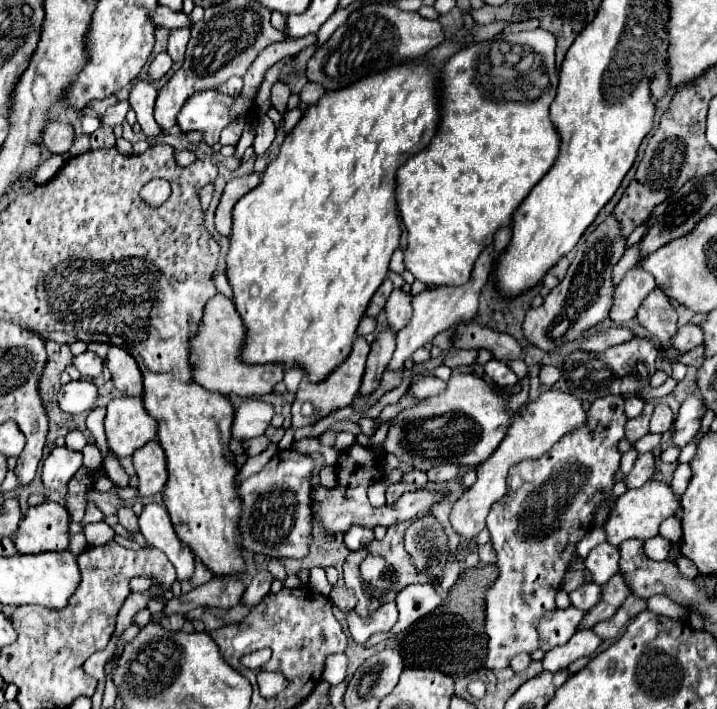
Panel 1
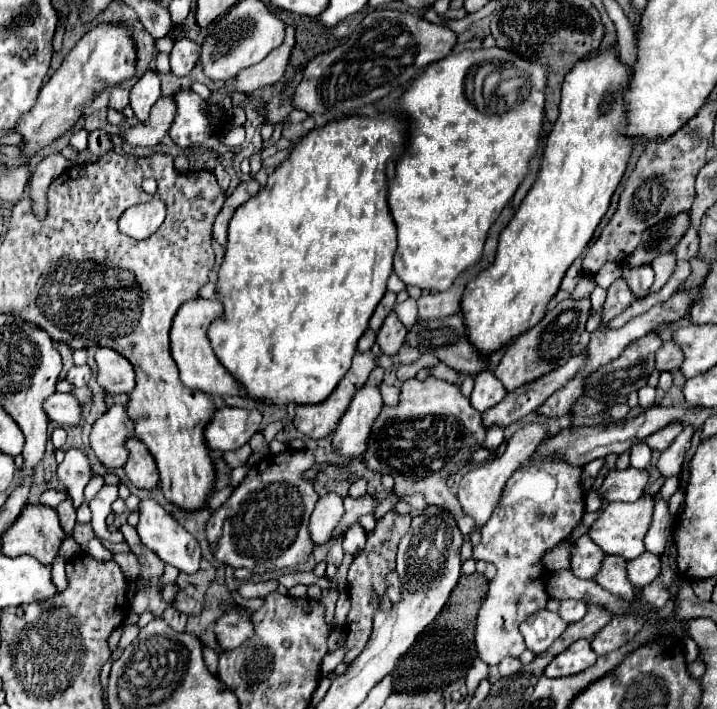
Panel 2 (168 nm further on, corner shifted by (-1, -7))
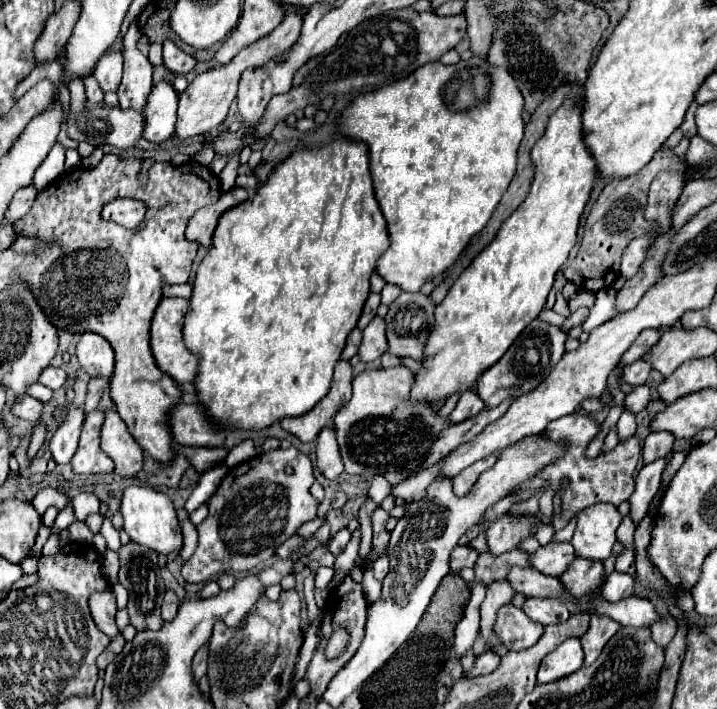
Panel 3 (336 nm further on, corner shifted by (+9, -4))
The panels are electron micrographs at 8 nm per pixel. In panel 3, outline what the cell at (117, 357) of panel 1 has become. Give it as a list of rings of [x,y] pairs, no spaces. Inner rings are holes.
[[[85,332],[77,344],[77,356],[81,368],[91,378],[111,378],[115,368],[115,352],[111,344],[99,334]]]

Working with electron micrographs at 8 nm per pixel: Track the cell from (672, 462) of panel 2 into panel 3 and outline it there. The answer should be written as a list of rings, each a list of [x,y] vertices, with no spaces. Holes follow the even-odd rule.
[[[661,458],[661,460],[653,460],[653,462],[645,464],[639,470],[637,480],[635,480],[635,492],[629,498],[629,502],[631,502],[631,518],[633,518],[635,524],[639,524],[641,518],[645,518],[649,502],[653,500],[653,496],[659,490],[665,466],[667,466],[667,460]]]

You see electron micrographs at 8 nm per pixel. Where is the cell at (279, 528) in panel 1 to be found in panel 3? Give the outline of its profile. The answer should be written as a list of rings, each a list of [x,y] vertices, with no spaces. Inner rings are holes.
[[[295,446],[263,452],[233,466],[217,492],[209,498],[209,516],[197,526],[199,546],[183,564],[183,578],[191,584],[199,584],[217,572],[245,572],[271,560],[277,548],[293,536],[301,524],[317,516],[319,502],[309,492],[313,482],[311,460]],[[285,466],[291,466],[291,474],[285,474]]]

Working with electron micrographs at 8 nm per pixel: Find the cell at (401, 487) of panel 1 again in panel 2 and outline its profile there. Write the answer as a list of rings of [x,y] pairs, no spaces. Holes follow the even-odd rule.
[[[387,513],[375,527],[373,533],[367,537],[367,545],[363,551],[359,551],[349,567],[347,583],[349,583],[349,599],[351,599],[351,609],[347,613],[347,623],[345,623],[345,663],[351,663],[367,645],[367,639],[371,635],[373,627],[373,613],[379,609],[379,597],[385,595],[385,573],[395,569],[395,555],[397,555],[397,545],[401,537],[409,531],[411,515],[393,515]]]

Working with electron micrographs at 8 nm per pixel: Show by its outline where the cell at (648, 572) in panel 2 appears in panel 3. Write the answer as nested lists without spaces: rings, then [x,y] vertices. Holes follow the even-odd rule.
[[[615,570],[607,576],[607,580],[601,588],[601,594],[609,602],[617,602],[617,600],[623,600],[623,598],[631,596],[633,590],[635,590],[635,576]]]

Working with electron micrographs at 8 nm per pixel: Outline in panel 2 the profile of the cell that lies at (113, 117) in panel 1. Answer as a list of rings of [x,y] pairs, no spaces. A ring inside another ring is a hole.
[[[117,85],[115,89],[111,89],[111,95],[109,95],[109,105],[117,111],[123,111],[123,107],[129,103],[129,91],[123,89],[121,85]]]

